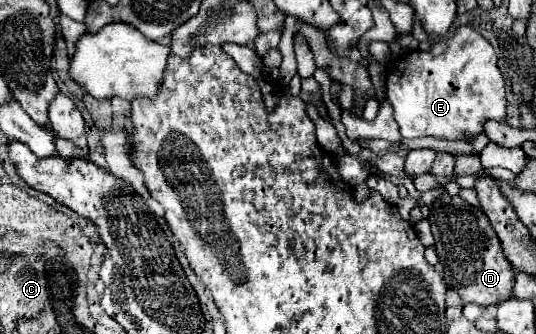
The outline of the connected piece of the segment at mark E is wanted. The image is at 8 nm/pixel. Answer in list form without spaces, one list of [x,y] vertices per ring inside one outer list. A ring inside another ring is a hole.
[[[459,27],[451,39],[437,41],[429,51],[405,53],[397,61],[387,63],[387,99],[393,107],[393,119],[399,123],[403,139],[415,137],[441,137],[449,141],[471,139],[483,133],[487,119],[505,119],[505,81],[497,67],[497,55],[493,47],[471,27]]]

